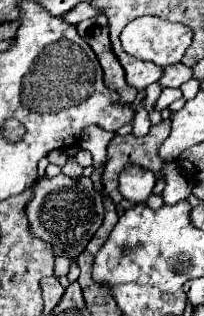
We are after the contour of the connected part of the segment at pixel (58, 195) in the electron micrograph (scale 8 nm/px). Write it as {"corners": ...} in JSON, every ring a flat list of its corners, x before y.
{"corners":[[58,175,54,179,38,179,34,199,26,207,28,221,32,227,32,233,46,243,52,245,54,255,64,255,68,259,76,259,80,251,88,245,88,241,94,237,98,227,104,219,104,199,102,193,96,191,90,177,78,177,70,179,66,175]]}

